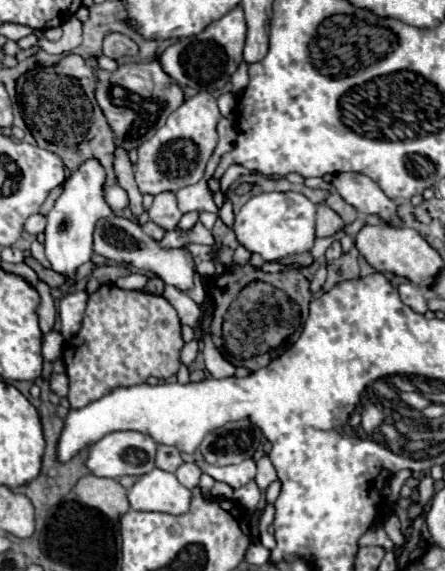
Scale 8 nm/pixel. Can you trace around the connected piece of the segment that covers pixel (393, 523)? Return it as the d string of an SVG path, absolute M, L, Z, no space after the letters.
M391 515L387 521L385 521L385 531L387 531L387 535L389 535L389 539L393 541L393 543L401 543L403 545L403 533L401 533L401 523L399 523L399 519L397 519L397 515Z

